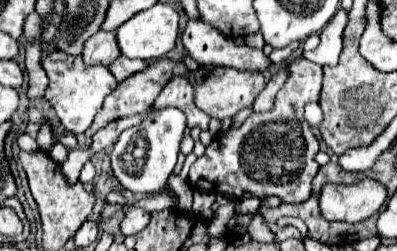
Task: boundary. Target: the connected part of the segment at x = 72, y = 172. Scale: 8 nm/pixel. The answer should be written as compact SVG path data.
M88 147L88 149L72 149L72 151L68 153L68 157L66 157L66 161L62 163L64 177L66 177L68 181L76 183L80 171L82 171L82 167L84 167L84 163L90 161L90 155L92 155L92 153L94 153L94 151L92 151L90 147Z

